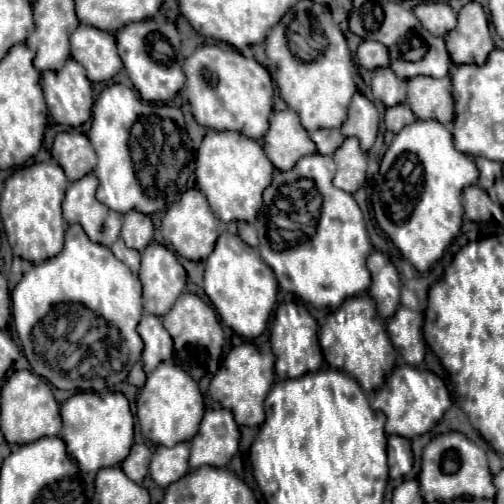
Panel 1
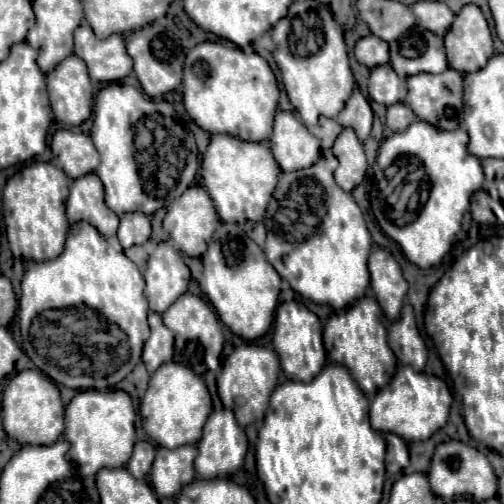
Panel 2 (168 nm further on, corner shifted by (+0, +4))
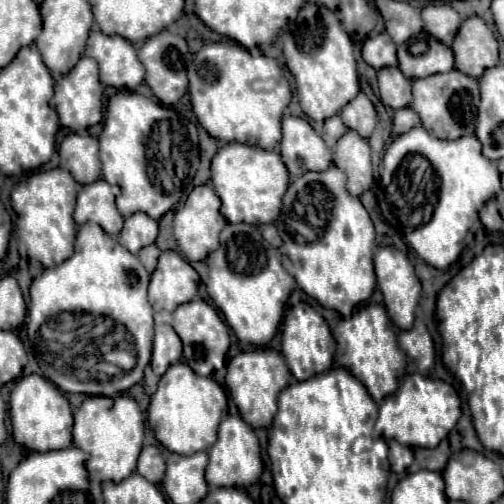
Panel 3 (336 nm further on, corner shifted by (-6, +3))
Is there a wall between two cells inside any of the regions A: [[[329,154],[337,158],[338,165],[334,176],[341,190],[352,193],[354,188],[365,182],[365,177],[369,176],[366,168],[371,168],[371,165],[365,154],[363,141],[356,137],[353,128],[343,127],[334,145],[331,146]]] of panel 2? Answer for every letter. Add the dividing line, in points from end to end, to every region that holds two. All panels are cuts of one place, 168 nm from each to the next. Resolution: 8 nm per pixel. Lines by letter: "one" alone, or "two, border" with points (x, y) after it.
A: one

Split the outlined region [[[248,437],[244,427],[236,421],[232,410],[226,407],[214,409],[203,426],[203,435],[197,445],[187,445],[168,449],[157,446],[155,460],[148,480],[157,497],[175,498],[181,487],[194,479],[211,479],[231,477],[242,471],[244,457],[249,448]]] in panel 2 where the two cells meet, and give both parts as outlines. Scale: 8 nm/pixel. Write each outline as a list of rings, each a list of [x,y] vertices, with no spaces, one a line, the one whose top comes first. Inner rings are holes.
[[[226,407],[214,409],[203,426],[203,435],[197,442],[197,458],[194,467],[197,478],[225,478],[242,471],[244,457],[249,448],[244,427],[236,421],[232,410]]]
[[[197,445],[168,449],[157,446],[155,460],[148,480],[157,497],[175,498],[181,487],[197,479],[194,462]]]

